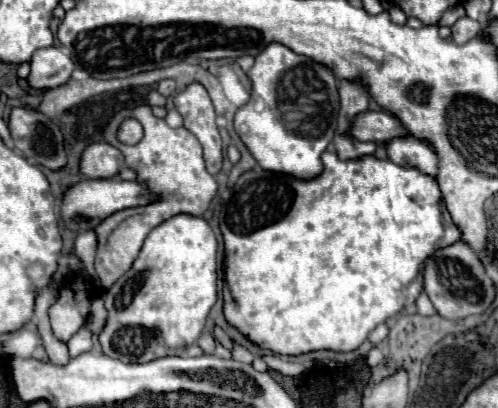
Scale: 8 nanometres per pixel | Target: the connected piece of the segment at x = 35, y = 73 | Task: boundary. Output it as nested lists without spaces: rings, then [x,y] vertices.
[[[50,46],[50,48],[40,48],[34,52],[30,68],[32,72],[28,76],[28,84],[32,88],[48,90],[48,88],[62,86],[70,80],[74,62],[68,54],[62,52],[62,48]]]

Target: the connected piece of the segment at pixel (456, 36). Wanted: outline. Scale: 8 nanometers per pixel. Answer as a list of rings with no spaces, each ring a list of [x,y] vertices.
[[[468,16],[458,18],[456,24],[452,26],[452,40],[454,40],[456,44],[466,44],[468,40],[472,40],[472,38],[478,36],[480,28],[482,28],[482,26],[480,26],[476,20],[468,18]]]

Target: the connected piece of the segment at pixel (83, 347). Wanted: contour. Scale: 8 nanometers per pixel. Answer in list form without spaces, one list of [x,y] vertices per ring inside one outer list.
[[[88,328],[76,332],[76,336],[72,336],[72,340],[68,342],[70,356],[78,356],[80,352],[88,352],[90,348],[92,348],[92,332]]]

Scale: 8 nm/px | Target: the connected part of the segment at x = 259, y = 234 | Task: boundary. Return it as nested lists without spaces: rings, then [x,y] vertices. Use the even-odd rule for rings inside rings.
[[[336,152],[322,154],[324,170],[320,176],[310,180],[298,180],[286,174],[272,174],[260,168],[244,172],[236,186],[230,202],[220,212],[220,230],[226,250],[226,284],[224,284],[224,316],[236,326],[248,340],[268,348],[276,354],[304,354],[312,350],[334,350],[350,352],[356,350],[368,334],[388,318],[400,314],[404,306],[412,304],[424,290],[424,266],[426,260],[438,250],[462,240],[458,226],[448,226],[442,218],[442,192],[434,176],[424,174],[418,168],[396,166],[390,160],[380,160],[376,156],[362,156],[356,160],[340,160]]]

